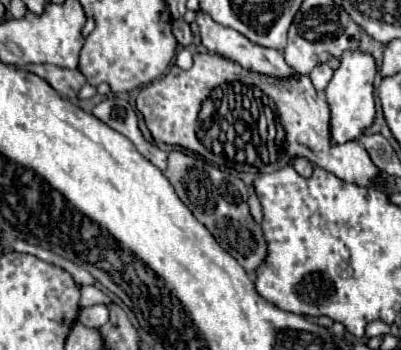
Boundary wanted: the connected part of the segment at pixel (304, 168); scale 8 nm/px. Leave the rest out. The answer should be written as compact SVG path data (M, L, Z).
M291 158L289 162L291 162L291 166L293 166L301 176L305 176L305 178L313 172L313 164L311 164L307 158Z

